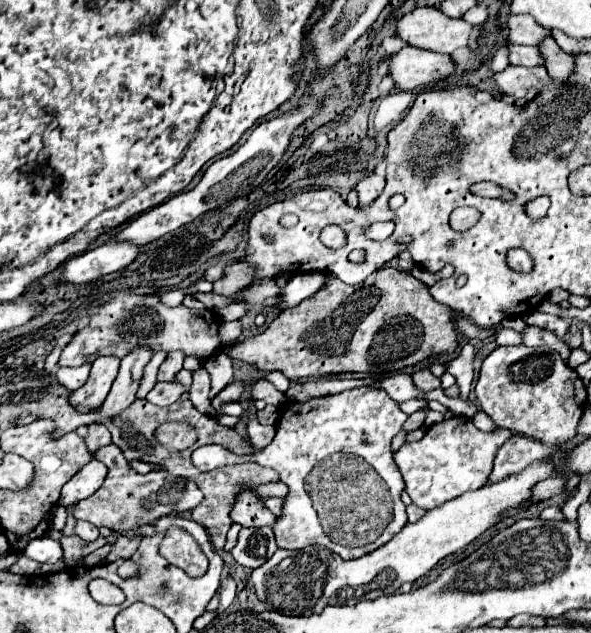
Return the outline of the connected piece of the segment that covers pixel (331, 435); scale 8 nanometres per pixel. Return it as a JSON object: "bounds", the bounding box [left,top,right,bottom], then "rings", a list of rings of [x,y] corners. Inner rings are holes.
{"bounds":[245,387,407,559],"rings":[[[359,387],[341,391],[337,395],[311,397],[307,401],[283,403],[275,423],[273,441],[259,453],[245,455],[247,461],[255,461],[273,469],[279,481],[289,487],[289,493],[281,497],[283,509],[275,519],[275,539],[281,549],[301,549],[307,545],[321,545],[341,555],[343,559],[357,559],[375,547],[381,547],[407,523],[405,505],[401,493],[405,491],[405,479],[393,461],[391,439],[401,431],[407,415],[379,387]],[[333,453],[345,453],[349,457],[361,457],[373,471],[361,471],[355,465],[337,465],[339,479],[335,495],[311,497],[305,479],[313,467]]]}

